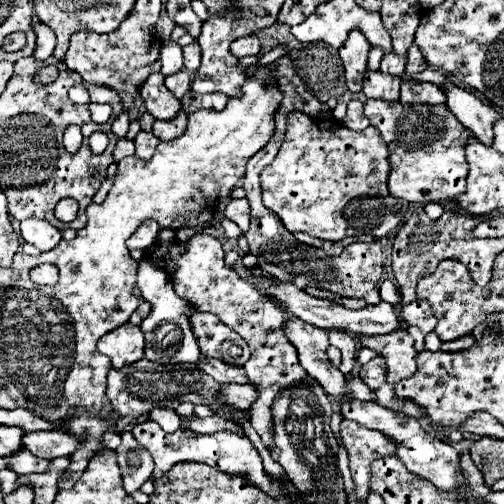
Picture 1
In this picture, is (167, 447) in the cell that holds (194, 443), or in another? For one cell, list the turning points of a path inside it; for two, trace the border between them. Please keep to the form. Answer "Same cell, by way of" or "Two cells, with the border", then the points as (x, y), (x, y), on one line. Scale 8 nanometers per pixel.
Same cell, by way of (187, 453), (169, 452)

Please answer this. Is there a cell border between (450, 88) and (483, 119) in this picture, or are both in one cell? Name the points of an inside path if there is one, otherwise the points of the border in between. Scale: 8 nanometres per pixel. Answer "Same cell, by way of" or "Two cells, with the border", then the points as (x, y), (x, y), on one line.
Same cell, by way of (484, 117)

